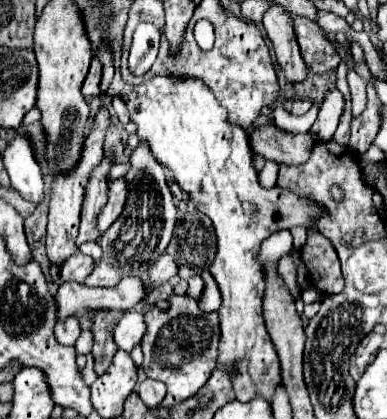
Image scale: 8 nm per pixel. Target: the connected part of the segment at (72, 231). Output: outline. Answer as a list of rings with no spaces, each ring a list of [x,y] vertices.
[[[100,108],[100,112],[96,114],[96,118],[92,122],[92,130],[90,130],[90,134],[86,138],[86,144],[84,144],[84,150],[82,150],[82,160],[78,162],[78,168],[74,168],[74,172],[70,172],[70,176],[56,176],[54,182],[52,182],[50,214],[48,214],[48,238],[46,238],[46,256],[56,266],[62,266],[62,262],[78,250],[76,248],[76,236],[78,236],[82,196],[84,196],[86,180],[88,180],[94,164],[98,164],[98,160],[102,160],[102,156],[104,156],[102,140],[104,140],[104,132],[106,132],[108,126],[110,126],[110,114],[108,114],[106,108]]]

